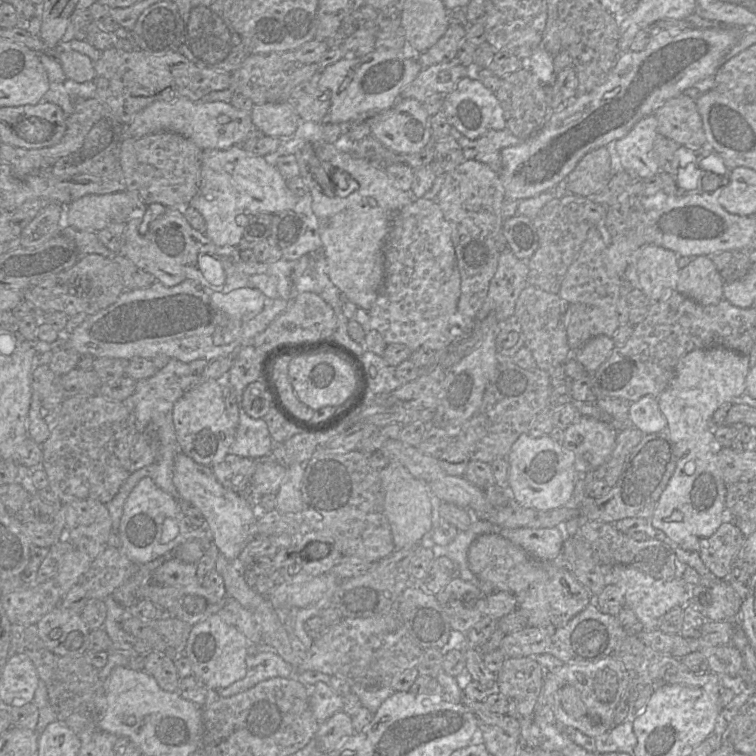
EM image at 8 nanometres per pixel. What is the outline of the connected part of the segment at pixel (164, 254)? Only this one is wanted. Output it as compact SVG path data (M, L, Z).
M131 192L131 198L135 208L126 224L124 245L118 255L126 257L167 287L176 286L186 279L195 280L205 287L224 284L225 272L222 263L216 259L216 255L222 254L222 248L195 230L186 220L183 209L165 208L158 203L147 208L136 192Z

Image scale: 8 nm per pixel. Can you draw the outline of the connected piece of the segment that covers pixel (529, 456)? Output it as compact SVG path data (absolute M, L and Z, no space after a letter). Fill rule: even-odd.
M521 434L512 445L509 462L509 487L513 499L522 507L547 511L564 507L575 486L575 456L550 436L532 438Z

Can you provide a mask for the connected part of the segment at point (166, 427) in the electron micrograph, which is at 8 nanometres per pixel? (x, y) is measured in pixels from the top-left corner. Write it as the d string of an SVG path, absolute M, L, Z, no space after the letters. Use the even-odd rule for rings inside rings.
M170 359L167 365L157 370L153 376L137 381L135 392L123 402L134 415L134 424L138 433L141 433L149 424L155 426L159 435L159 450L156 460L152 464L131 473L115 497L105 504L111 516L112 530L116 536L120 536L119 530L124 503L142 478L151 478L158 487L170 494L175 500L182 499L173 483L174 461L180 451L173 424L173 406L188 390L201 382L202 372L208 362L208 360L199 359L184 363Z

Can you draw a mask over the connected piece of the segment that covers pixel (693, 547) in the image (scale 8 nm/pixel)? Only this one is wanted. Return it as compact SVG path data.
M723 346L695 349L678 361L673 379L657 397L676 449L677 465L651 521L683 550L698 552L701 540L713 535L723 523L726 484L717 460L721 446L714 439L712 416L722 404L745 393L749 370L748 355Z

